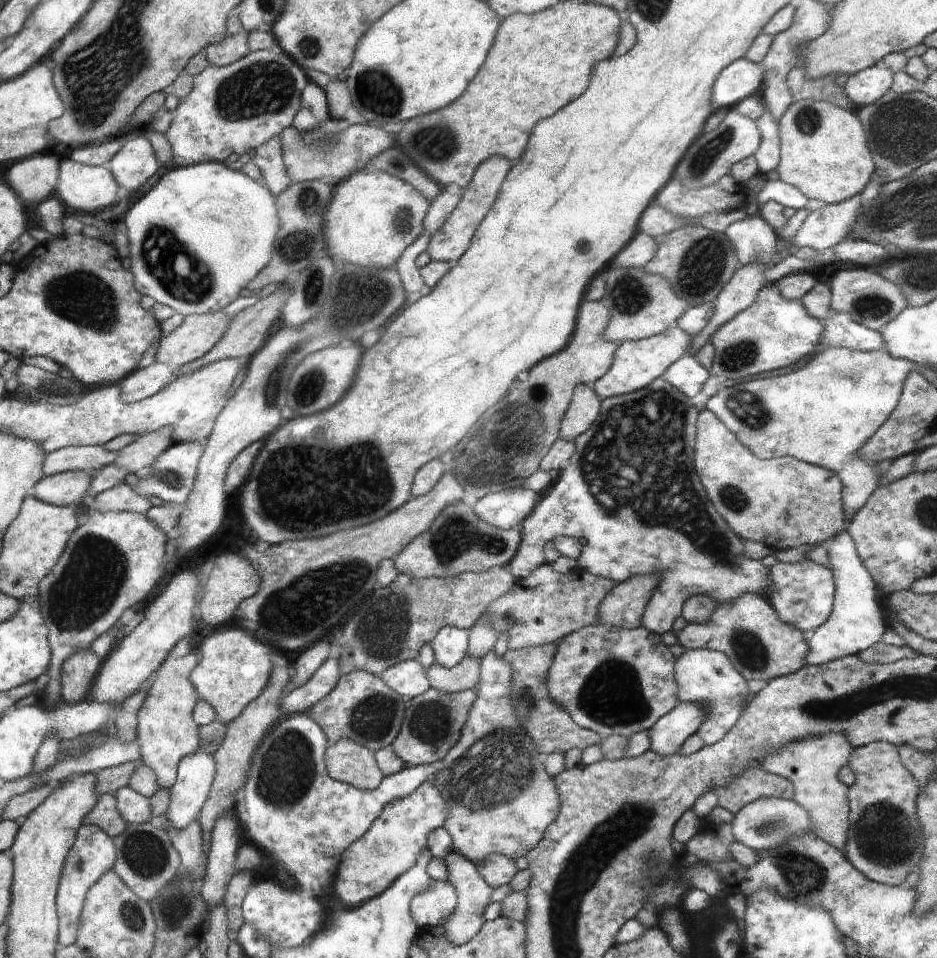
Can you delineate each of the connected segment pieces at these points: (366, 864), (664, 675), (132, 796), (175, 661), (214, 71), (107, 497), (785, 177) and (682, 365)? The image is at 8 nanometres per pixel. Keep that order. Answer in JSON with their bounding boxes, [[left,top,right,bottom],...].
[[335,780,448,907],[548,623,680,738],[117,788,154,826],[139,652,202,788],[166,49,304,167],[91,483,154,514],[776,99,875,204],[661,355,709,397]]

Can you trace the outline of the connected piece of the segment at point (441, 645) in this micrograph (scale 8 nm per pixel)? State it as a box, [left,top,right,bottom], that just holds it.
[431,626,469,670]

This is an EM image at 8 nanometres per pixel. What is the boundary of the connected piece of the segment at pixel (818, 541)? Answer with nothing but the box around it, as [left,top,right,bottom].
[697,409,849,550]

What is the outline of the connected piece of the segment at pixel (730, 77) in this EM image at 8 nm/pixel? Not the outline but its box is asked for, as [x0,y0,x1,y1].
[714,60,763,108]

